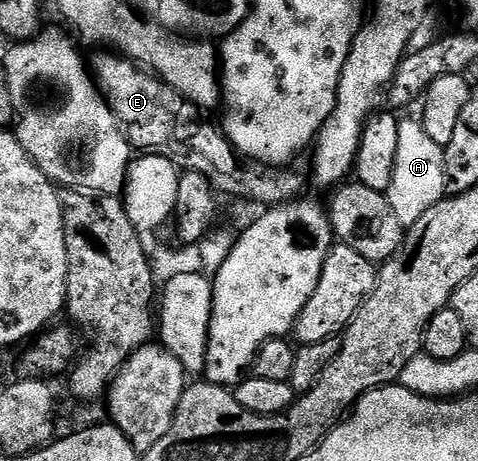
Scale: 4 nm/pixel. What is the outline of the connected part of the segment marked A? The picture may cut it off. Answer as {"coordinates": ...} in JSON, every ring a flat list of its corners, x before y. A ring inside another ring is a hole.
{"coordinates":[[402,120,398,124,395,171,391,175,387,196,395,219,399,219,403,227,414,225,419,219,423,219,423,215,446,196,444,148,427,135,420,120]]}

